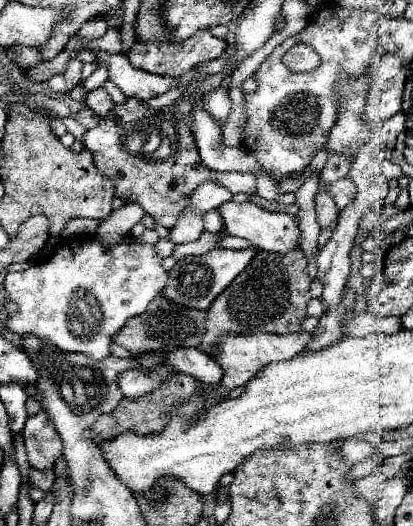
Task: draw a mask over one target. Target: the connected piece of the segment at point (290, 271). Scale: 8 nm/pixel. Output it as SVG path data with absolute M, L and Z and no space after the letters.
M300 248L286 254L272 254L258 250L250 266L238 276L208 308L206 334L200 348L206 354L214 354L216 338L222 334L290 334L298 332L302 320L306 318L306 304L310 302L310 272L308 262Z

